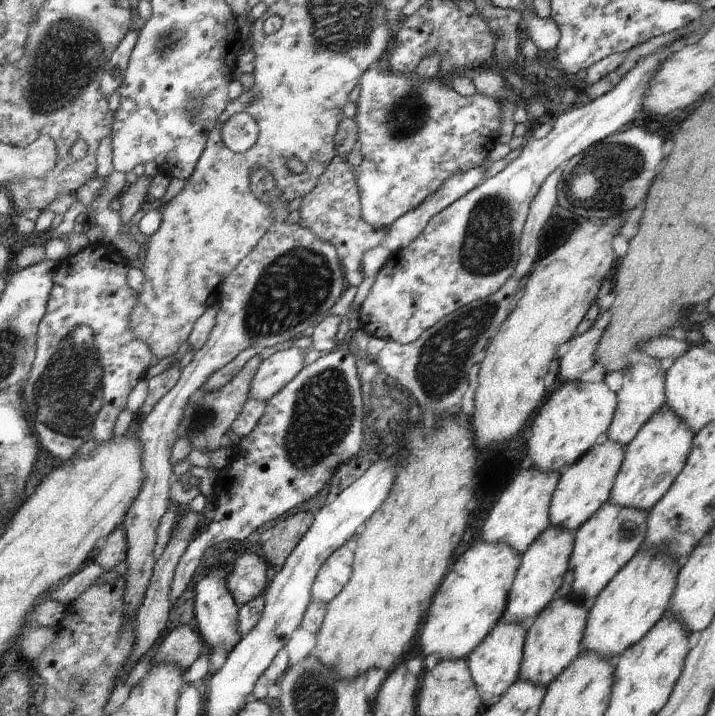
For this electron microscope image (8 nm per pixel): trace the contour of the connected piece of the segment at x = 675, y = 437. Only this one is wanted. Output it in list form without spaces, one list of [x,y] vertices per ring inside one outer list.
[[[663,405],[626,446],[626,458],[616,478],[611,502],[622,507],[650,511],[671,490],[691,448],[694,432],[676,415],[671,405]]]

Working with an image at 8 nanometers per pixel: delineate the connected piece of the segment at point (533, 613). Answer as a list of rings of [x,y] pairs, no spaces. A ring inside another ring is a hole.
[[[551,525],[537,537],[534,544],[522,554],[522,565],[514,580],[503,620],[529,624],[557,598],[558,590],[562,588],[565,576],[570,570],[574,544],[574,534],[555,525]]]

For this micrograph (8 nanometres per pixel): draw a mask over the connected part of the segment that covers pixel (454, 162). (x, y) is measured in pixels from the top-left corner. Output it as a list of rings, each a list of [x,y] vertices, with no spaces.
[[[380,68],[369,69],[360,78],[360,94],[356,101],[357,113],[355,115],[356,121],[359,123],[360,131],[358,134],[359,144],[358,148],[364,152],[364,161],[355,168],[355,175],[358,176],[358,185],[362,190],[362,213],[364,219],[371,223],[374,227],[390,228],[398,218],[401,218],[404,214],[415,210],[422,205],[422,202],[430,197],[431,194],[436,193],[439,187],[442,187],[443,182],[448,181],[448,178],[455,173],[461,171],[468,171],[472,168],[481,167],[488,160],[488,157],[498,145],[498,136],[502,133],[502,110],[500,104],[496,101],[496,98],[492,96],[488,98],[483,94],[475,94],[471,97],[461,96],[459,92],[453,90],[449,82],[443,80],[431,79],[419,84],[420,80],[416,73],[409,73],[408,75],[403,73],[395,73],[388,71],[381,71]]]

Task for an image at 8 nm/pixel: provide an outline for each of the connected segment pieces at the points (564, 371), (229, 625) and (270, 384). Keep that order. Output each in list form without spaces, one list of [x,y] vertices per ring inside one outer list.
[[[600,309],[595,324],[581,336],[575,336],[558,360],[557,383],[569,381],[601,382],[606,370],[598,361],[597,349],[604,338],[613,315],[611,309]]]
[[[211,571],[196,582],[194,588],[195,620],[209,648],[216,649],[223,645],[229,654],[243,638],[239,630],[240,607],[237,604],[232,590],[228,587],[227,574],[222,575]]]
[[[289,348],[278,353],[273,353],[266,358],[253,377],[250,388],[250,399],[268,402],[276,394],[279,394],[299,373],[305,368],[305,353],[308,350],[300,348]]]

